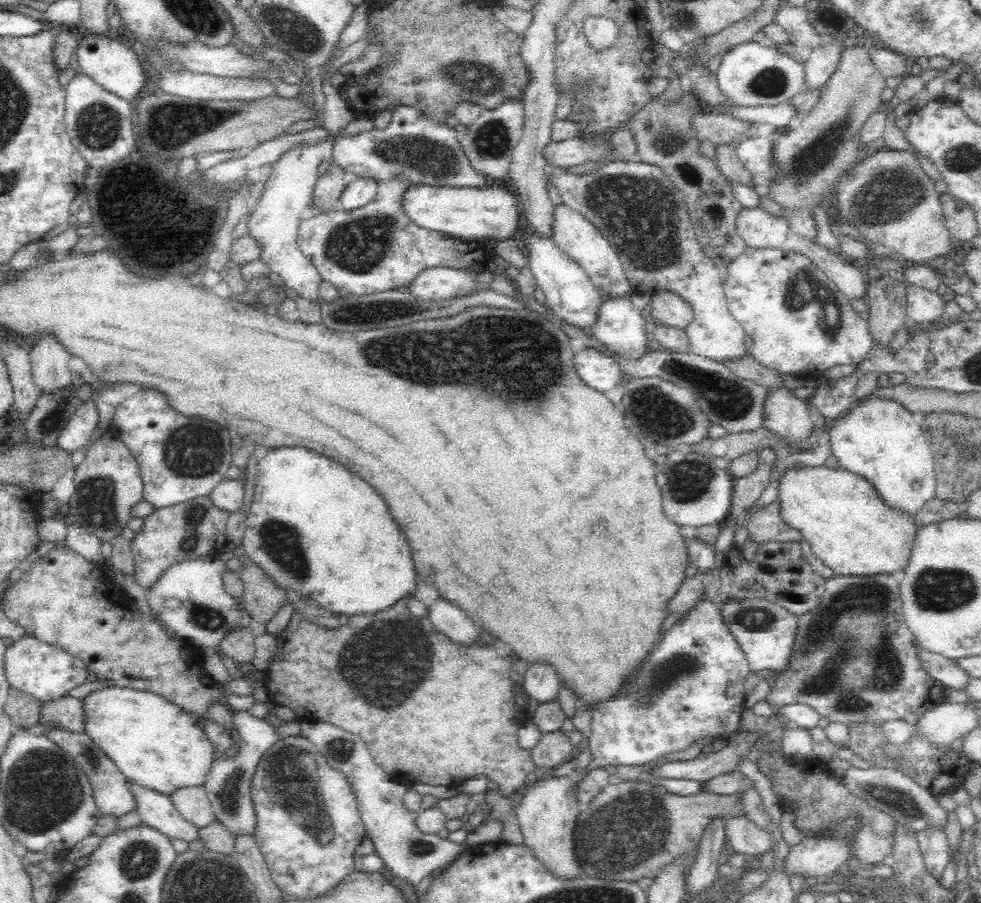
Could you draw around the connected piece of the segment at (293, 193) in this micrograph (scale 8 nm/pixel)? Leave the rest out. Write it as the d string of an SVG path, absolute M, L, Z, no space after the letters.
M301 139L284 153L281 153L279 158L271 163L272 171L268 182L265 184L264 196L260 198L260 204L256 206L256 212L254 212L254 216L249 222L249 233L259 238L259 241L263 242L263 245L267 248L264 249L260 259L269 265L271 272L276 272L286 282L286 288L292 288L294 292L310 301L318 298L318 286L322 279L311 260L304 256L304 253L299 249L299 243L297 242L299 222L303 211L307 208L310 200L314 198L315 184L319 180L318 167L322 162L332 163L332 159L333 150L330 148L330 144L324 141L313 140L312 143L308 143L308 141Z

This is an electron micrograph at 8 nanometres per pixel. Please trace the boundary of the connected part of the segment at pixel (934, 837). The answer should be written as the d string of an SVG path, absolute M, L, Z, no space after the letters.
M934 829L918 831L916 841L925 867L939 878L949 860L948 839L944 831Z

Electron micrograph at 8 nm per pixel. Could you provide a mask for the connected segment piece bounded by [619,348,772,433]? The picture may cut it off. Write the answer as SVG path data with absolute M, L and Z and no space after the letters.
M662 348L660 351L648 353L648 356L637 361L620 358L619 364L620 368L629 374L631 378L661 378L687 388L695 396L704 414L709 416L714 424L724 425L724 427L727 428L727 430L731 430L732 433L763 427L765 404L772 389L760 386L754 381L744 380L736 376L724 363L717 363L709 358L684 351L670 351Z

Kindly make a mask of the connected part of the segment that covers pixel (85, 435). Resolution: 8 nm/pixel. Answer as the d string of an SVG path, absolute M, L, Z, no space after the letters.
M94 396L80 400L76 413L67 427L62 431L59 446L67 450L87 448L91 441L101 431L100 412Z

